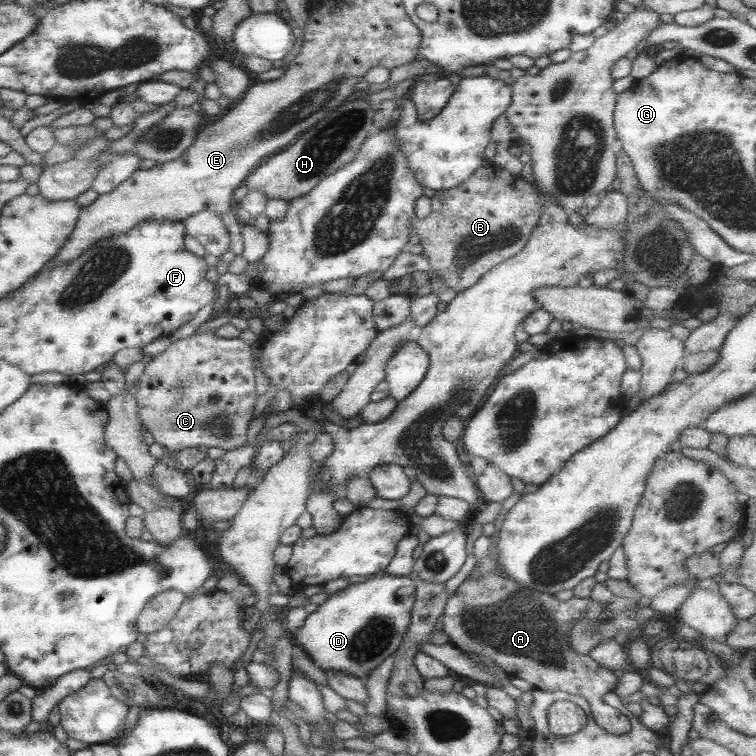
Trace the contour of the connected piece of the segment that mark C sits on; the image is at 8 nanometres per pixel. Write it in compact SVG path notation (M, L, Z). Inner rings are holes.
M216 327L185 340L172 342L157 356L146 359L144 373L138 380L135 396L137 414L142 427L152 434L155 442L177 453L183 448L221 448L234 450L246 445L245 429L253 419L258 396L255 382L255 360L250 345L239 337L224 339L214 335Z

